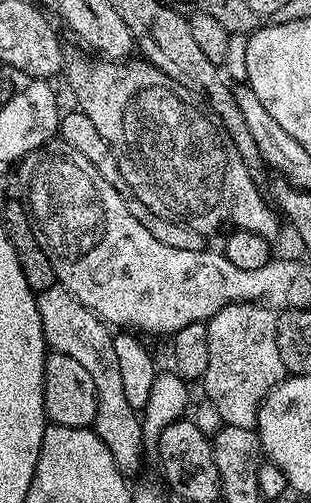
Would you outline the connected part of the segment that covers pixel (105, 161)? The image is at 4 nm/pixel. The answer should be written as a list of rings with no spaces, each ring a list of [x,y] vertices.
[[[81,112],[74,113],[62,115],[58,129],[62,141],[69,143],[73,148],[77,148],[77,152],[81,152],[85,156],[85,160],[89,160],[89,164],[96,166],[101,172],[101,176],[105,176],[105,180],[109,180],[109,184],[113,184],[113,188],[117,188],[119,195],[127,201],[129,212],[133,212],[133,216],[137,216],[137,220],[141,220],[141,224],[145,224],[145,228],[149,228],[149,232],[153,232],[153,236],[157,236],[157,240],[161,240],[161,244],[169,244],[169,248],[204,249],[205,238],[199,231],[191,226],[186,226],[184,222],[173,222],[170,218],[157,216],[152,210],[145,208],[145,204],[141,204],[141,200],[137,200],[133,188],[129,188],[125,176],[121,176],[121,168],[117,168],[117,160],[113,156],[109,144],[105,144],[101,132],[97,132],[93,120],[89,120],[89,116],[85,116]]]

